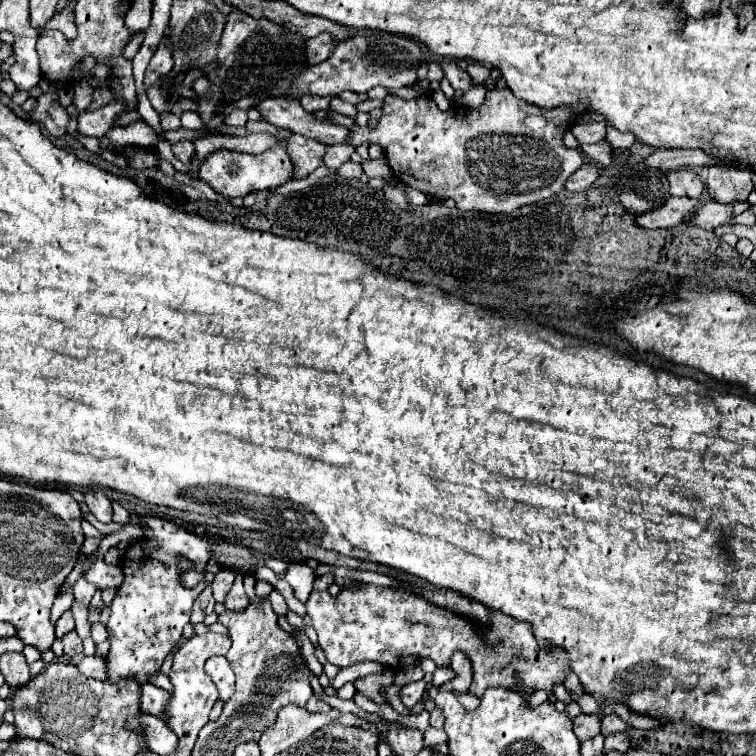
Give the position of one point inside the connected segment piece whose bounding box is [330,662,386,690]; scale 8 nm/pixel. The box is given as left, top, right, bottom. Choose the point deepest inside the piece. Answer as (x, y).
(358, 671)

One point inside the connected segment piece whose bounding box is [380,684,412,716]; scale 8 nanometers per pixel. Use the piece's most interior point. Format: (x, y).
(391, 694)

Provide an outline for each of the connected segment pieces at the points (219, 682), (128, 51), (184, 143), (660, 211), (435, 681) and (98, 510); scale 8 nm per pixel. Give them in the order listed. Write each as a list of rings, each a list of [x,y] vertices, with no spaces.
[[[224,656],[210,658],[206,662],[206,674],[218,688],[218,700],[228,702],[228,698],[234,694],[234,672],[230,668],[230,662]]]
[[[140,30],[140,32],[134,32],[134,34],[130,36],[130,40],[128,40],[128,44],[124,46],[124,52],[122,52],[122,56],[132,60],[132,58],[136,56],[136,52],[140,50],[140,46],[142,46],[142,40],[144,40],[144,30]]]
[[[180,140],[176,144],[172,144],[172,152],[174,156],[184,162],[184,164],[190,164],[190,158],[194,154],[194,142],[192,140]]]
[[[668,198],[664,206],[650,210],[648,214],[636,216],[636,226],[646,228],[646,230],[656,230],[656,228],[670,228],[682,224],[684,216],[694,208],[692,198]]]
[[[451,667],[437,668],[433,673],[432,684],[434,686],[440,686],[441,684],[452,680],[455,677],[455,673]]]
[[[86,490],[84,500],[86,500],[90,512],[100,522],[106,522],[106,524],[112,522],[112,504],[110,504],[110,500],[106,498],[106,494],[102,490]]]

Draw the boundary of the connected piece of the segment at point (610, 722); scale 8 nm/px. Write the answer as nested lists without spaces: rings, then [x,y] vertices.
[[[606,714],[602,720],[600,720],[600,732],[604,736],[608,734],[614,734],[614,732],[626,732],[628,730],[628,724],[622,722],[616,714]]]

